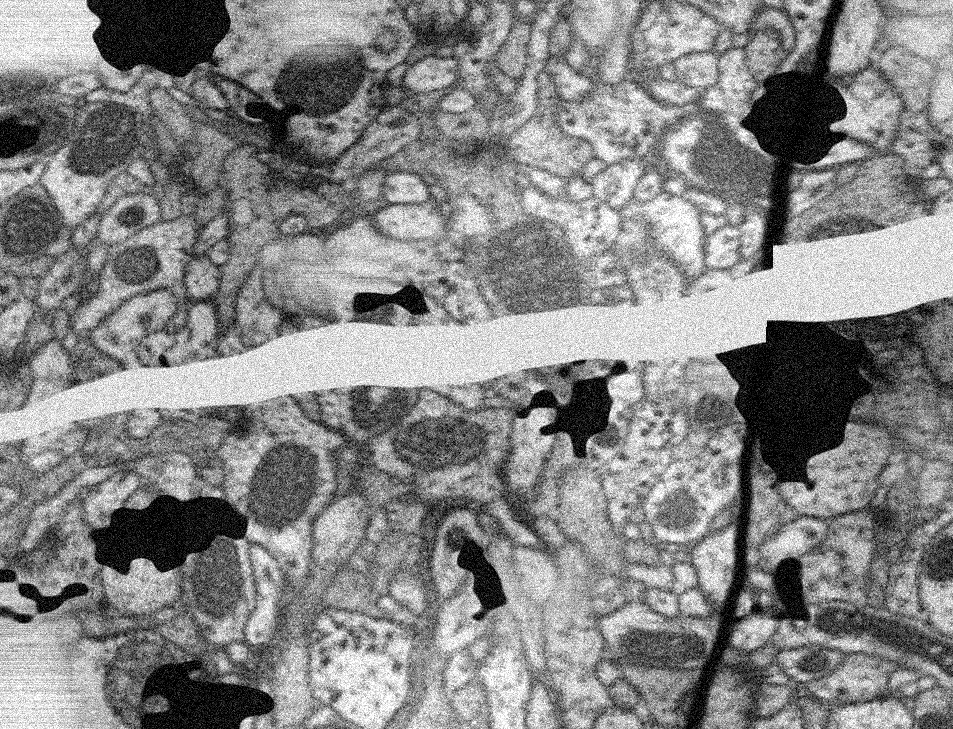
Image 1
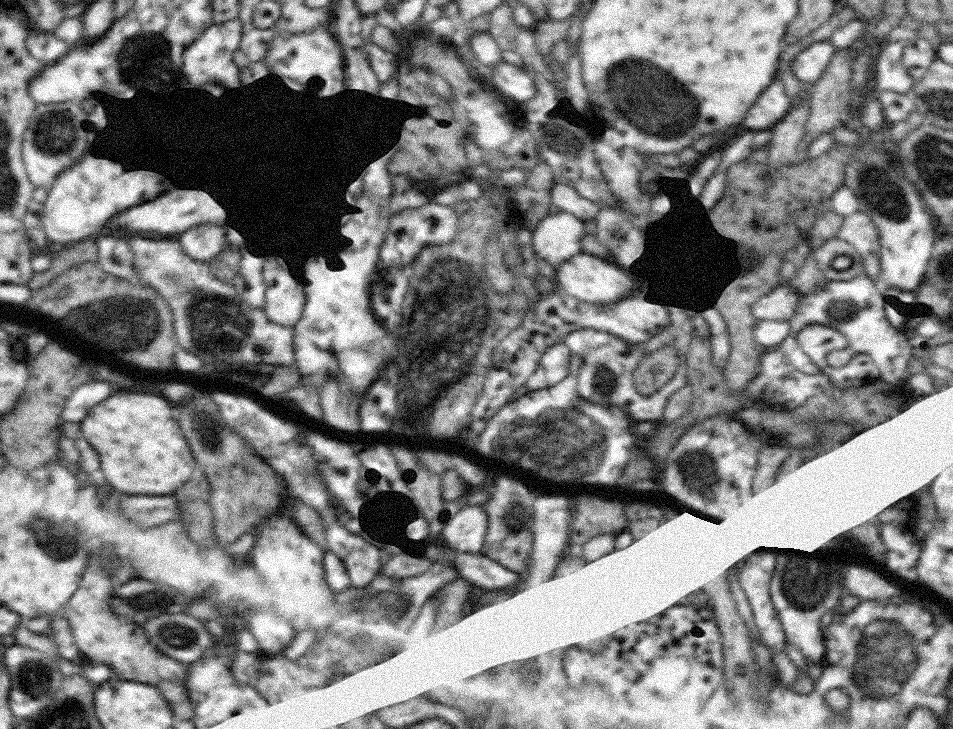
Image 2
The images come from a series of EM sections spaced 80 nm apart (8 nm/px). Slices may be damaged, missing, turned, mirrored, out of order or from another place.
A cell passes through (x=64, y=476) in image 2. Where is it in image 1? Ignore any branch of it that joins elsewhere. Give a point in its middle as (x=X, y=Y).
(x=932, y=482)

